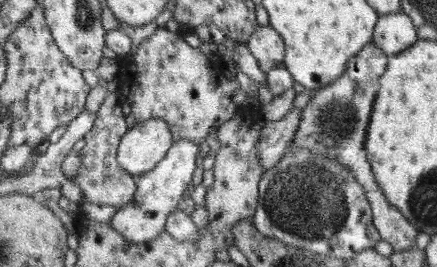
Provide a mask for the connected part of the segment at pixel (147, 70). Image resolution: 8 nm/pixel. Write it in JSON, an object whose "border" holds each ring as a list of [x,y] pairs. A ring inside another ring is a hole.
{"border":[[[158,28],[154,35],[145,39],[139,47],[131,53],[133,59],[133,83],[129,101],[131,113],[138,122],[150,119],[165,119],[170,124],[171,132],[174,133],[175,142],[188,140],[197,145],[205,143],[211,129],[223,126],[223,123],[234,119],[238,114],[237,103],[233,97],[239,93],[241,85],[235,79],[227,77],[224,62],[214,56],[205,55],[201,49],[191,47],[181,35],[171,33],[165,28]]]}

